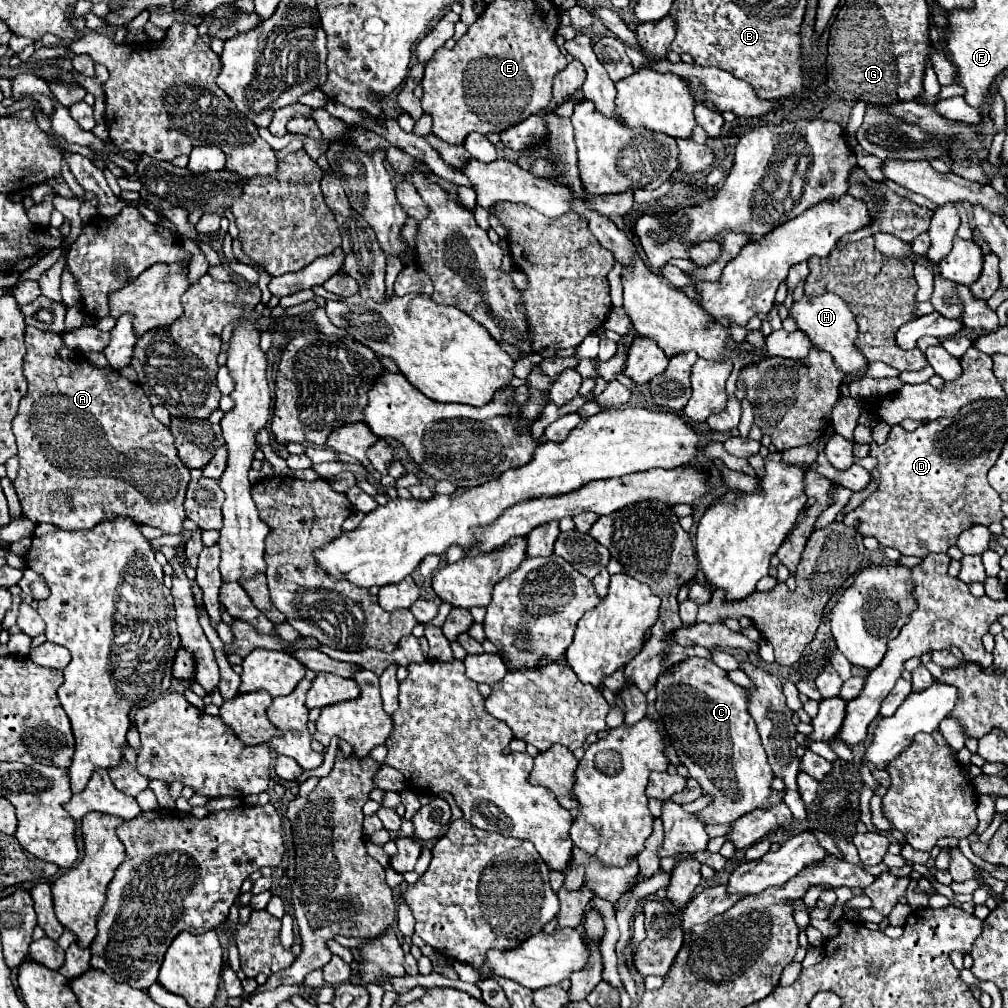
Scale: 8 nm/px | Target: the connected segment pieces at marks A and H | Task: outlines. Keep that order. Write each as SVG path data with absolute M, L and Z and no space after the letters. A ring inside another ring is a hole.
M26 327L24 343L28 393L20 401L18 415L12 421L20 459L14 487L22 505L22 515L34 523L54 523L60 529L90 529L102 519L124 515L140 525L160 527L166 533L184 531L182 521L186 513L182 503L190 481L190 469L176 457L172 435L168 427L152 415L152 405L144 389L120 377L112 367L92 367L82 353L64 347L58 333ZM52 493L72 493L72 497L68 497L68 501L60 497L52 501Z
M824 293L820 297L806 297L804 295L802 301L796 301L790 307L790 315L796 319L798 329L802 329L818 349L832 355L834 365L842 373L866 369L868 361L866 361L864 353L856 347L856 335L858 335L856 321L854 321L850 309L848 309L848 305L838 295L834 295L834 293Z

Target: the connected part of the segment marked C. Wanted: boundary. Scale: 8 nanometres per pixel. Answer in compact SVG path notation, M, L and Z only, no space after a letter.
M686 657L680 663L670 665L660 673L656 681L656 711L660 715L662 727L666 729L668 743L676 749L680 763L688 769L690 777L700 783L704 793L714 795L714 801L698 811L696 815L704 823L724 823L730 825L744 813L772 805L776 799L784 797L784 791L772 791L770 783L774 779L762 747L756 723L748 713L748 691L728 679L728 671L720 669L714 661L702 657Z

